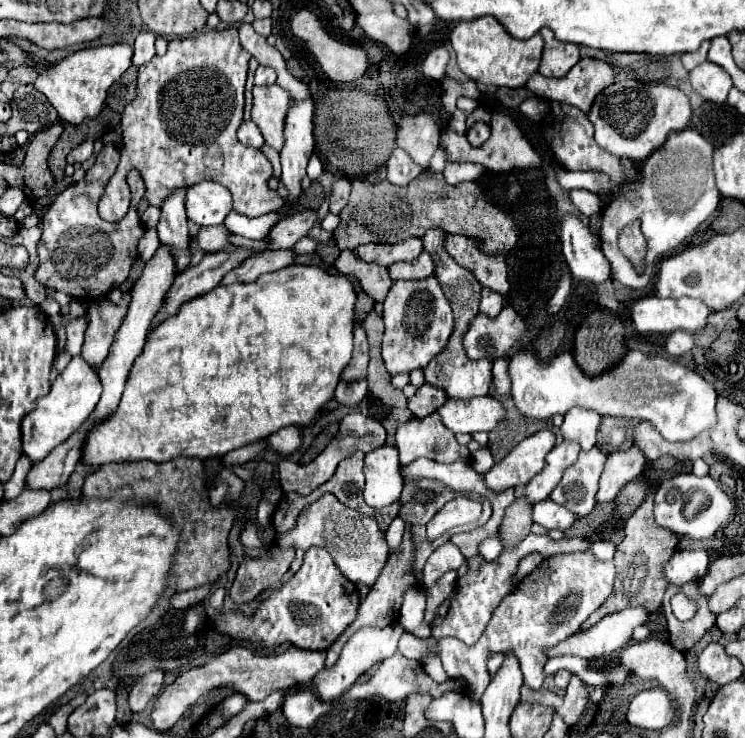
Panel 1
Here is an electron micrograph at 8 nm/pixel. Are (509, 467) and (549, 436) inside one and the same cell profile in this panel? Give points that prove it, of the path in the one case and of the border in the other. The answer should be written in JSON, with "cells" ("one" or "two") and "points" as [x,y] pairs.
{"cells":"one","points":[[513,460]]}

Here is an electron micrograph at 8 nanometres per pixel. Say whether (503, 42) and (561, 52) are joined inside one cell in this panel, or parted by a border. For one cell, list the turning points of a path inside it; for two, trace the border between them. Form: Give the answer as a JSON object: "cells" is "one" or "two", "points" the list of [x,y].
{"cells":"two","points":[[538,34],[541,34],[541,37],[544,39],[545,42],[541,64],[539,65],[538,72]]}

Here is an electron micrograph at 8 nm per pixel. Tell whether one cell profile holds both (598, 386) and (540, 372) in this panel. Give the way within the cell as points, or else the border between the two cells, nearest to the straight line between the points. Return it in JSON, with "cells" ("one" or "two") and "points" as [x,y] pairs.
{"cells":"one","points":[[569,387]]}

